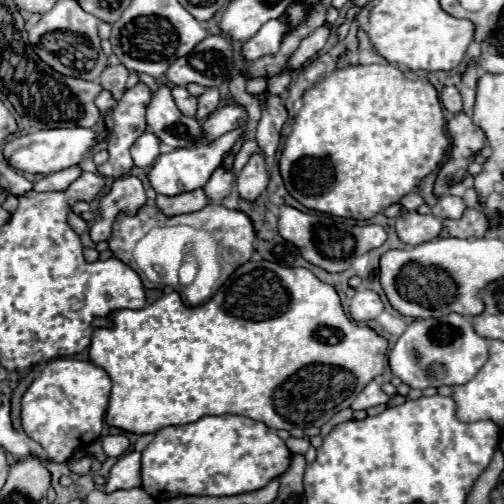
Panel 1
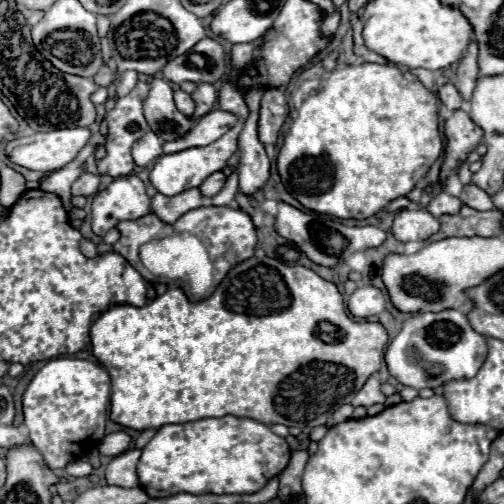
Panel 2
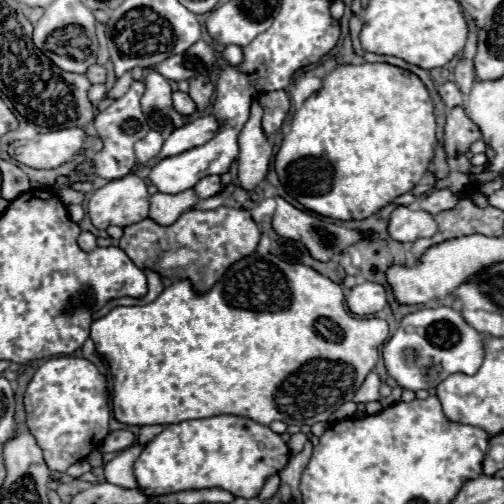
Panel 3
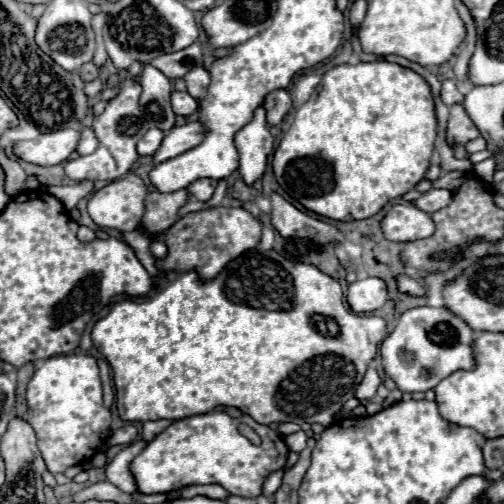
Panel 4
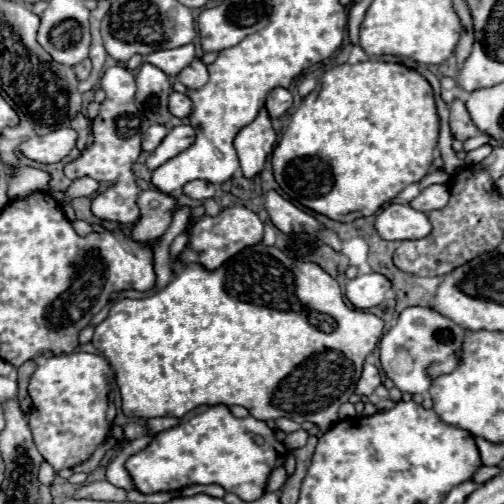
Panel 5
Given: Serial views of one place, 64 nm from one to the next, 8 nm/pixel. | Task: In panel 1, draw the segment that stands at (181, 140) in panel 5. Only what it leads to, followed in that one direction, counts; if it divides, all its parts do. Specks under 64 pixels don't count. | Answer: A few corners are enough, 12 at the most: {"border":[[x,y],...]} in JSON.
{"border":[[226,104],[204,120],[210,142],[246,126],[242,104]]}

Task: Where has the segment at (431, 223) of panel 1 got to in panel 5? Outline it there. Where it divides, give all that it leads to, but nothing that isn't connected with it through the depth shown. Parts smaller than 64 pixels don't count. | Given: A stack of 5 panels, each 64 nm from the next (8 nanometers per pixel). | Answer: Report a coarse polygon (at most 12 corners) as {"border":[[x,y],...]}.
{"border":[[390,204],[376,216],[384,240],[418,240],[432,232],[424,212]]}

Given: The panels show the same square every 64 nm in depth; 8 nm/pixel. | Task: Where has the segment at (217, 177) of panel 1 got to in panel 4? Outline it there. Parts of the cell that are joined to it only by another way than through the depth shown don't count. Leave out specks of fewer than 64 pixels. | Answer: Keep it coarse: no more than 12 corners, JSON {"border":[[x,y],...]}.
{"border":[[212,178],[196,180],[188,192],[198,200],[210,200],[216,188]]}

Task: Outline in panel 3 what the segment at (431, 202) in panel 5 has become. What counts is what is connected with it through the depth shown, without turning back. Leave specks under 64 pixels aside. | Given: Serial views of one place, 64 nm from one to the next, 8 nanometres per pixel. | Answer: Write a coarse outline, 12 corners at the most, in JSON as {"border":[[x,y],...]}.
{"border":[[444,188],[434,190],[420,202],[434,216],[452,210],[458,194]]}

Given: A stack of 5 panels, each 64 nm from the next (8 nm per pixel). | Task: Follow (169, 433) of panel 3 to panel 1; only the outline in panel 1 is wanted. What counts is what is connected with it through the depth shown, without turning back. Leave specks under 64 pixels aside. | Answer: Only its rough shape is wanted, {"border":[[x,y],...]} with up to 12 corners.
{"border":[[236,416],[168,426],[142,452],[154,500],[236,496],[282,476],[276,430]]}

